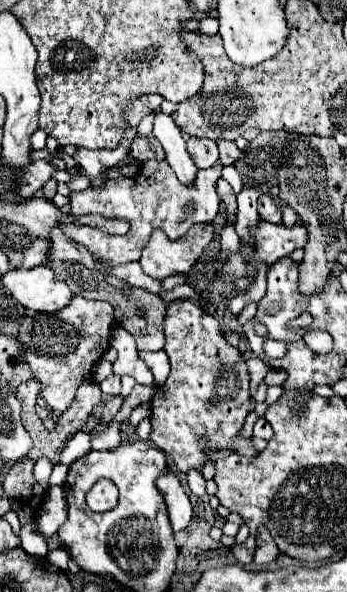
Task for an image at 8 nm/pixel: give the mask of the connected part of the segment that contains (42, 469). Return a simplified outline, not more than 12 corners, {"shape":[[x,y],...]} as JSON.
{"shape":[[38,459],[34,477],[44,489],[50,489],[52,463]]}

